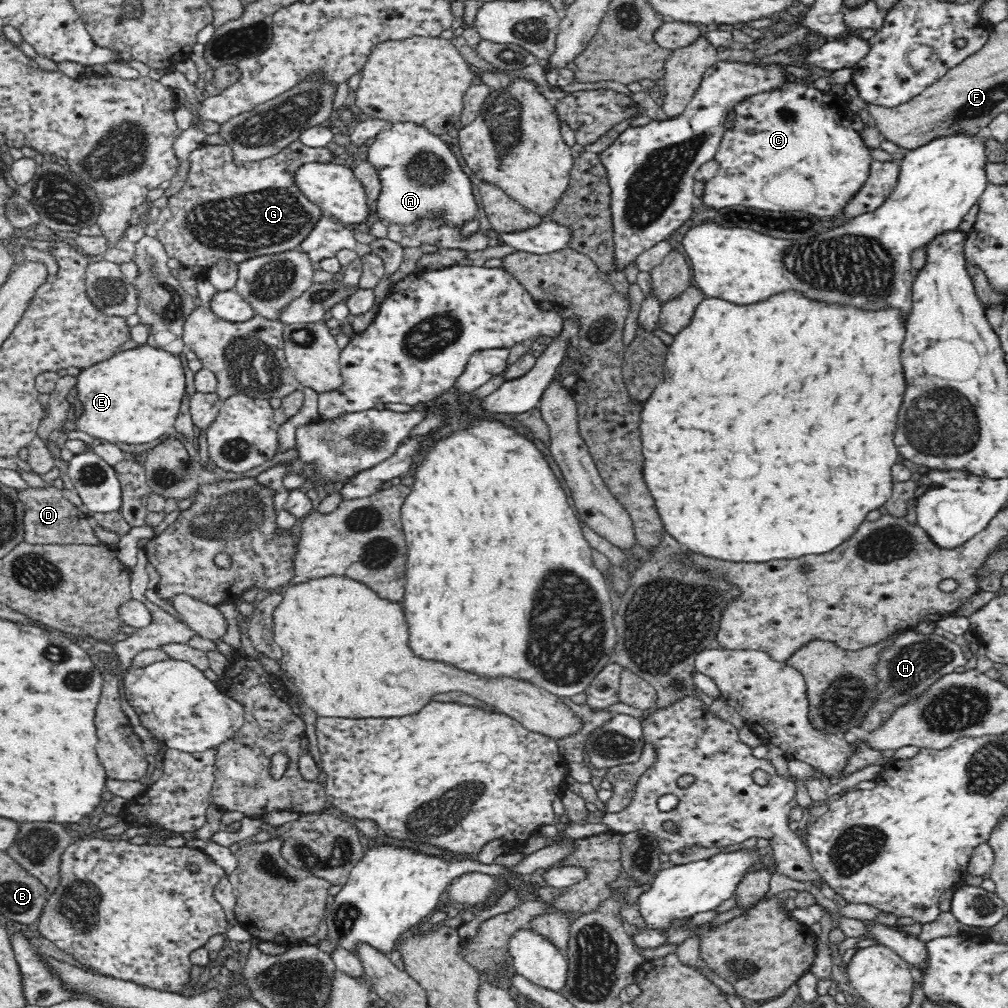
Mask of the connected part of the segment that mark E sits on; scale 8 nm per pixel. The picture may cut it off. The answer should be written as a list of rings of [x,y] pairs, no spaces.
[[[144,344],[134,350],[118,352],[108,360],[81,369],[76,379],[75,389],[81,408],[76,418],[77,430],[88,434],[96,443],[102,440],[102,442],[116,445],[146,444],[160,438],[162,434],[174,432],[186,387],[180,358]]]

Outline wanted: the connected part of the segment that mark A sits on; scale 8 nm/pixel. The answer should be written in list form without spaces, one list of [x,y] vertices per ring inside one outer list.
[[[401,122],[401,123],[394,123],[389,124],[388,128],[382,129],[376,136],[374,142],[370,144],[370,146],[366,146],[363,149],[363,157],[362,157],[368,164],[372,165],[372,168],[376,171],[379,183],[380,183],[380,190],[379,195],[376,201],[376,206],[372,208],[373,217],[376,217],[379,222],[384,223],[385,225],[392,225],[396,224],[400,227],[408,227],[411,225],[416,225],[421,221],[426,221],[427,219],[442,219],[442,224],[446,225],[446,227],[450,227],[453,229],[462,228],[470,222],[474,220],[480,221],[482,218],[482,212],[480,212],[480,206],[478,206],[478,202],[476,201],[476,196],[474,195],[474,188],[472,187],[472,181],[468,177],[468,174],[462,169],[460,162],[454,152],[440,139],[438,135],[435,135],[433,132],[430,132],[424,126],[420,126],[418,124],[414,124],[411,122]]]

